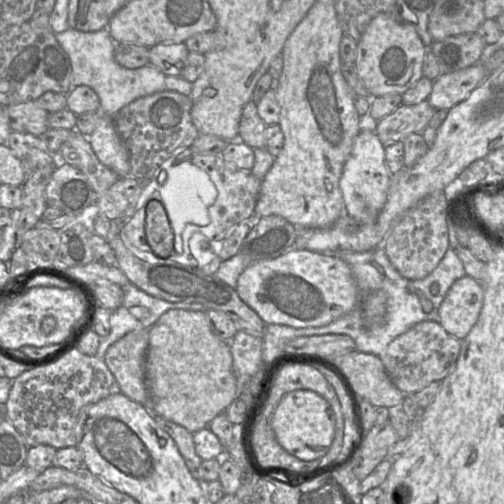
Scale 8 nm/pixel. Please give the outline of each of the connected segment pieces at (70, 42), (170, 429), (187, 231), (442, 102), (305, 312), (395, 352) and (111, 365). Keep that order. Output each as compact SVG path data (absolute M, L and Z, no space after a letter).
M70 27L65 32L55 34L55 38L70 59L71 87L92 88L100 100L100 113L106 116L113 118L133 101L158 92L176 91L188 97L192 93L193 84L181 76L166 75L150 64L137 69L127 69L118 64L114 57L116 43L107 27L96 32L82 32Z
M154 414L156 423L166 431L175 441L180 454L182 455L188 470L191 475L199 480L199 467L202 459L195 451L195 444L193 441L193 433L188 431L183 426L180 426L170 420L165 419L160 415Z
M194 154L190 162L208 174L217 189L217 198L208 208L210 224L203 227L188 224L182 233L182 255L178 256L177 253L172 253L165 259L163 265L181 264L201 269L218 257L219 244L228 236L230 231L239 223L254 215L262 180L255 177L251 170L232 171L228 169L223 161L222 154Z
M481 63L467 68L440 74L433 81L428 102L435 110L449 110L464 101L488 76L488 71Z
M292 249L272 260L248 265L240 274L236 292L265 324L314 328L330 324L358 302L358 288L350 267L333 253Z
M423 321L394 339L379 357L392 383L405 395L413 395L434 381L442 381L454 368L461 341L450 335L440 323Z
M149 328L134 330L109 346L104 362L114 375L121 393L150 410L145 380L148 345Z

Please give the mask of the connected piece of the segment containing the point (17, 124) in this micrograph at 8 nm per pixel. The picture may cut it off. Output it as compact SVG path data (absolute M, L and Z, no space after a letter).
M27 101L6 107L9 125L12 131L40 137L48 129L49 113L36 101Z

